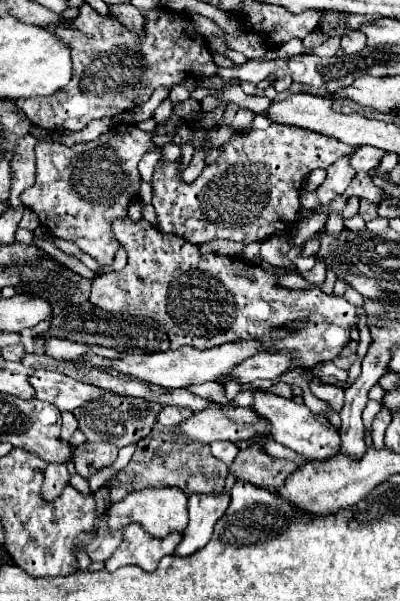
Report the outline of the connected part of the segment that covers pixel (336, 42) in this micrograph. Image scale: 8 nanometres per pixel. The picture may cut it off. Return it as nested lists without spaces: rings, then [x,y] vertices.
[[[330,37],[323,45],[314,48],[309,54],[320,57],[332,57],[338,51],[340,46],[340,37]]]

